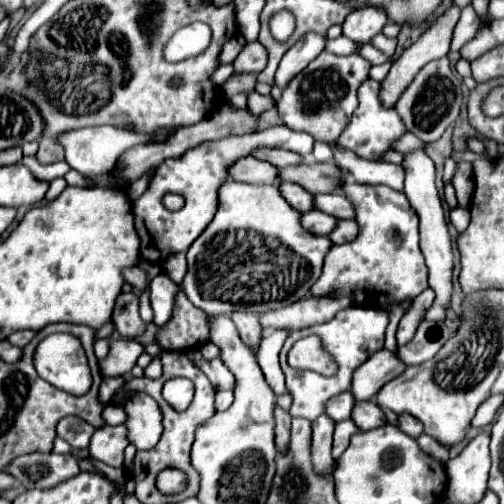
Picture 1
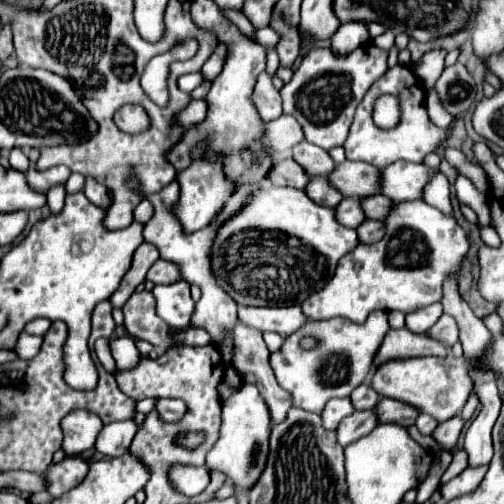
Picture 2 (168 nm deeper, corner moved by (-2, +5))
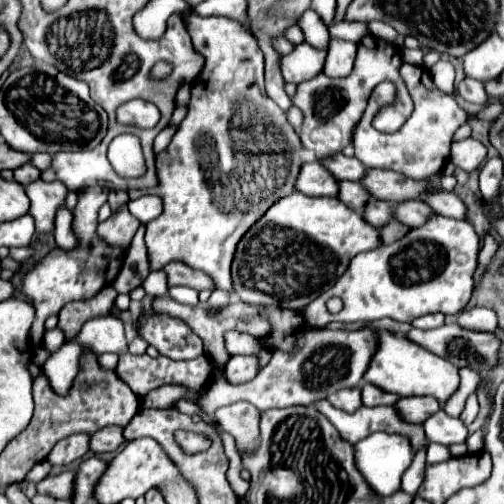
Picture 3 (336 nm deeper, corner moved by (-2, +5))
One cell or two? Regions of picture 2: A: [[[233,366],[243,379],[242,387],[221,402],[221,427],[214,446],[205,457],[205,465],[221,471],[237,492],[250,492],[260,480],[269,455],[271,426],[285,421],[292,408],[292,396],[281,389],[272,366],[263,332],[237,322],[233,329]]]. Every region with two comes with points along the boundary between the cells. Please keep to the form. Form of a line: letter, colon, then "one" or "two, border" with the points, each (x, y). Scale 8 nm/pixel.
A: two, border (243, 382), (249, 381), (257, 388), (257, 391), (267, 405), (272, 424)

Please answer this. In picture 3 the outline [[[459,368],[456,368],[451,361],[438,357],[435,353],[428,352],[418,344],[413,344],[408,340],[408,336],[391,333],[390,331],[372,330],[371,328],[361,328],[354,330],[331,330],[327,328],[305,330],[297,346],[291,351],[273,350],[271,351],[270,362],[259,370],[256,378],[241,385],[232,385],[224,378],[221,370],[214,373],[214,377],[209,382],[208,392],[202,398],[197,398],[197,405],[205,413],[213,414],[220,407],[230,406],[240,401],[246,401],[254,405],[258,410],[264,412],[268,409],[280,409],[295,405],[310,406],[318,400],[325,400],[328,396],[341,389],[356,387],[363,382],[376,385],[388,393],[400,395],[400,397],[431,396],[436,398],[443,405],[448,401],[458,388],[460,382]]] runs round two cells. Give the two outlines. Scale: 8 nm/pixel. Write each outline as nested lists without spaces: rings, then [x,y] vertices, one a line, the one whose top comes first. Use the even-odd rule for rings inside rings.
[[[327,328],[305,330],[293,350],[271,351],[270,362],[259,370],[255,379],[241,385],[232,385],[232,382],[224,378],[221,370],[216,371],[208,383],[208,392],[202,398],[197,398],[197,405],[209,414],[240,401],[254,405],[261,412],[295,405],[310,406],[318,400],[325,400],[336,391],[362,385],[364,372],[376,349],[377,330],[371,328],[358,331],[334,331]]]
[[[377,330],[377,349],[372,354],[368,369],[364,372],[363,382],[376,385],[388,393],[400,397],[431,396],[443,405],[458,388],[460,382],[459,368],[451,361],[428,352],[418,344],[408,340],[408,336]]]

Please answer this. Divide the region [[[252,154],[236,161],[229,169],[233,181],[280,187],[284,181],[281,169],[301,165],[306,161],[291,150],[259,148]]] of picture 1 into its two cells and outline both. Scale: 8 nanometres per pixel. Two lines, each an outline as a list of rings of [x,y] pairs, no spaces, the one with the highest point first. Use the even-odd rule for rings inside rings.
[[[259,148],[252,154],[255,158],[265,159],[267,162],[273,163],[279,169],[301,165],[306,161],[303,156],[296,152],[291,152],[291,150]]]
[[[253,155],[236,161],[229,169],[229,174],[233,177],[233,181],[247,182],[247,184],[254,185],[280,187],[284,181],[281,169],[265,159],[255,158]]]

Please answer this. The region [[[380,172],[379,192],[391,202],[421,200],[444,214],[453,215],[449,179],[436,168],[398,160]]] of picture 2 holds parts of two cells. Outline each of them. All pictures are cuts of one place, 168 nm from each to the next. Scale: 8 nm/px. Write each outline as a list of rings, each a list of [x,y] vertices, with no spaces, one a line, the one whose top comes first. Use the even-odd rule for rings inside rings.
[[[395,161],[383,168],[379,192],[387,196],[391,202],[421,200],[423,188],[427,186],[436,168],[423,163],[412,164],[409,161]]]
[[[435,172],[427,186],[423,188],[421,201],[425,201],[431,207],[439,209],[440,212],[452,216],[451,195],[449,189],[449,179],[441,172]]]

